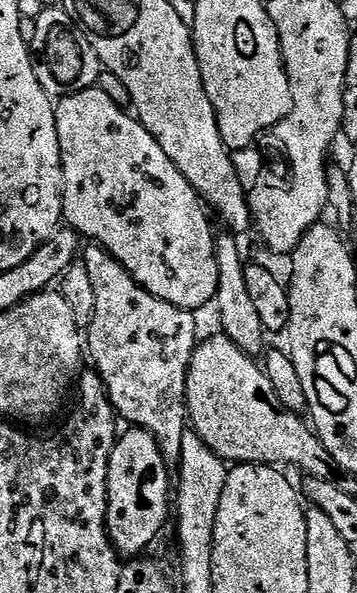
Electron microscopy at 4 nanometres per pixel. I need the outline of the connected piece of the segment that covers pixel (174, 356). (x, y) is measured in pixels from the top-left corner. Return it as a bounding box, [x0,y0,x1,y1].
[86,252,198,374]

